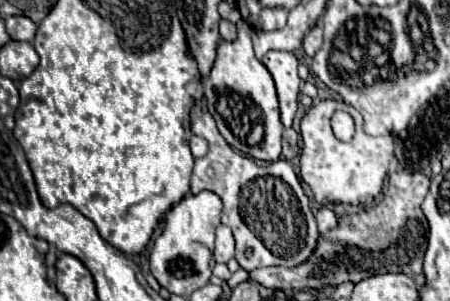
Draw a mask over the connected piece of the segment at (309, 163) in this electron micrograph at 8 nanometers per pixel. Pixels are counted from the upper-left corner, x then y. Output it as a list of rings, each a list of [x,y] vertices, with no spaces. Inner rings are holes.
[[[321,99],[313,103],[303,119],[301,119],[301,137],[303,147],[299,155],[299,169],[301,179],[311,187],[313,197],[319,205],[335,205],[335,203],[349,203],[349,205],[369,205],[381,193],[389,163],[393,159],[393,137],[371,137],[363,131],[363,117],[357,109],[347,105],[345,101],[335,99]],[[343,109],[355,117],[357,131],[349,143],[341,143],[335,139],[333,131],[329,129],[329,117],[333,111]]]

